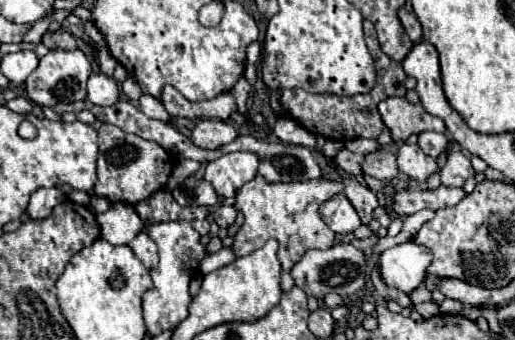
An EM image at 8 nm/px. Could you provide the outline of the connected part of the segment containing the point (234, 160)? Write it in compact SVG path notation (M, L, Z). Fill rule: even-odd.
M231 152L225 154L205 168L205 180L215 188L217 196L233 198L237 190L255 178L259 160L251 152Z

